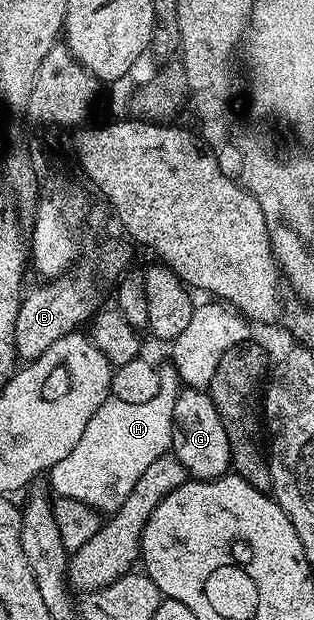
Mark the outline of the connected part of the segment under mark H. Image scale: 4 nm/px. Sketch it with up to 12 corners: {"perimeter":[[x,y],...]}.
{"perimeter":[[177,369],[143,405],[106,399],[47,472],[53,495],[118,511],[173,445]]}

